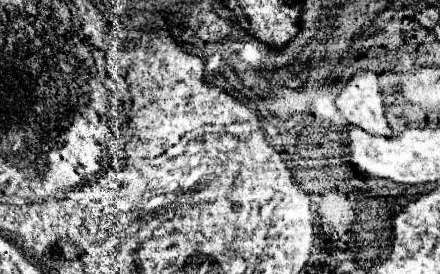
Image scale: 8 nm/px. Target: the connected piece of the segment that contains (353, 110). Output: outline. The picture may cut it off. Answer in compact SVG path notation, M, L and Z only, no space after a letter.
M358 71L350 77L336 99L336 107L350 125L376 135L376 121L386 121L378 75L372 71Z

